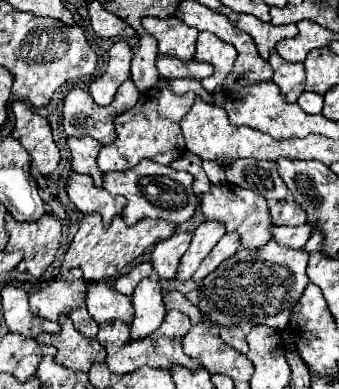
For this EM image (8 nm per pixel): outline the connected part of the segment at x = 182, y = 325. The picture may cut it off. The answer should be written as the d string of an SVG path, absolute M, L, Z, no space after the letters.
M167 311L163 323L159 325L159 329L149 335L147 339L143 341L131 341L129 339L129 325L125 323L103 323L99 325L99 333L97 333L97 339L99 343L105 347L107 351L107 359L105 363L109 365L109 369L113 373L131 373L143 365L149 365L149 367L163 367L167 369L171 363L179 363L183 367L189 367L189 369L195 369L199 367L197 361L191 361L183 349L181 349L181 339L185 337L185 333L191 329L191 321L187 315L179 313L179 311Z

